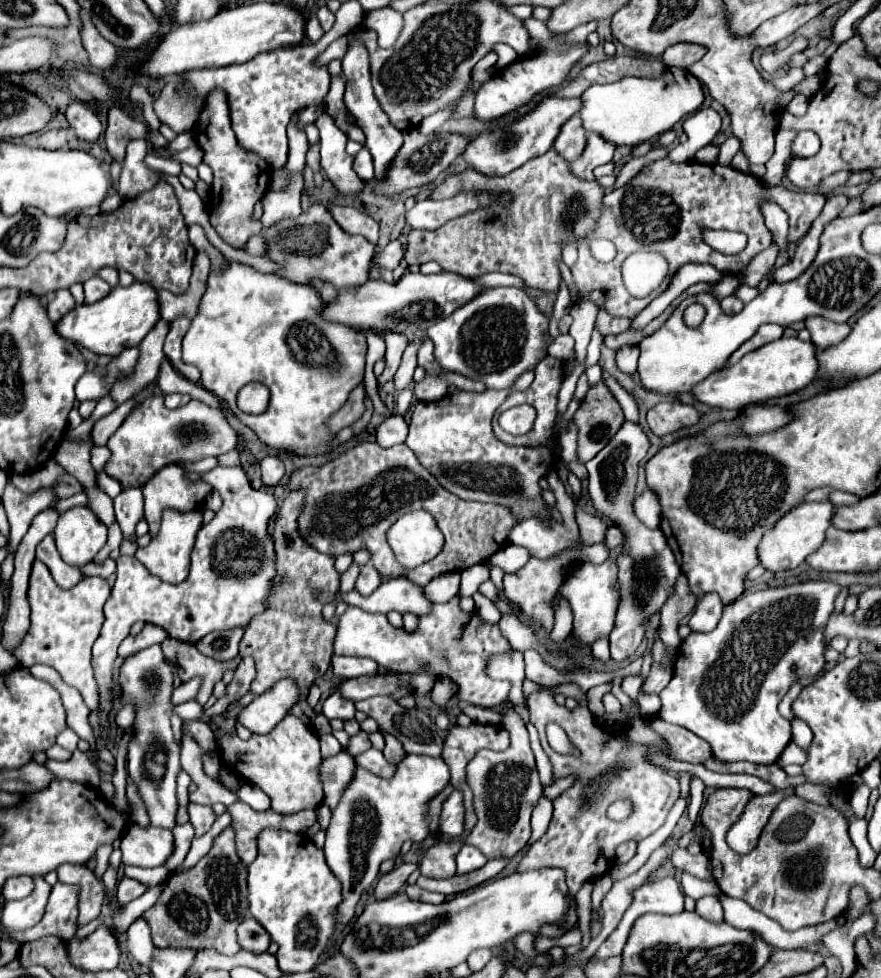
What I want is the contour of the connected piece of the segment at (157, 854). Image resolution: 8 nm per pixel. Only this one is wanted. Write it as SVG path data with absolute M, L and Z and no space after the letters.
M130 825L120 843L122 863L138 867L158 867L172 855L172 831L162 827Z

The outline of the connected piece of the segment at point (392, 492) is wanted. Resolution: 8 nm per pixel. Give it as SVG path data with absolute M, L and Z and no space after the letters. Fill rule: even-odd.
M360 443L352 449L348 449L344 455L340 455L320 467L302 467L302 469L294 471L290 475L288 487L290 489L302 487L306 491L304 509L302 509L298 523L300 523L300 535L304 535L304 539L312 547L316 547L322 553L334 555L334 557L342 555L344 551L354 553L358 549L368 549L372 553L372 565L378 569L378 573L392 575L392 577L406 577L420 585L428 585L434 577L438 577L442 573L464 571L472 565L486 563L486 559L490 559L498 549L508 545L510 529L518 523L518 517L512 513L512 509L508 509L504 505L462 501L460 497L444 491L444 487L438 485L438 481L424 467L420 467L414 453L406 445L394 445L390 449L384 449L378 443ZM416 509L424 509L436 519L438 529L444 535L444 549L432 561L406 571L402 567L398 567L398 563L394 561L392 549L386 543L386 531L388 531L388 525L392 525L400 515L404 515L406 511L416 511Z

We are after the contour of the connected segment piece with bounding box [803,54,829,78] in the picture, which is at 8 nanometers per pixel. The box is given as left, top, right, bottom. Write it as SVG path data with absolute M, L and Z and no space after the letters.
M822 54L810 59L803 66L805 77L807 78L807 77L813 76L818 72L824 70L828 61L829 59L827 60Z

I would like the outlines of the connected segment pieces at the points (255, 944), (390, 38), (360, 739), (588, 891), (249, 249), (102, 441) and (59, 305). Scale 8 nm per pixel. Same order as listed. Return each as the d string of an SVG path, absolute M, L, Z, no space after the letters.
M248 917L244 919L240 925L238 925L238 943L242 949L246 951L252 951L252 953L262 953L268 949L270 945L270 939L268 939L268 933L264 931L264 927L258 927L258 923Z
M388 7L376 9L376 11L370 11L366 15L364 25L378 31L380 47L390 47L398 39L398 33L402 27L402 13L388 9Z
M360 731L358 735L350 737L350 743L348 743L348 747L346 747L346 753L350 753L352 757L356 757L356 755L364 753L364 751L368 749L368 745L370 745L370 741L368 741L368 733Z
M586 883L580 891L578 891L577 904L577 915L578 915L578 927L582 932L582 946L587 947L591 941L590 936L590 918L591 918L591 894L592 894L592 883Z
M254 235L250 237L244 247L242 247L248 255L264 255L264 239L260 235Z
M130 399L125 402L125 404L123 403L116 407L110 415L100 417L100 419L92 425L92 439L94 439L94 445L106 445L106 441L110 439L110 435L116 431L116 427L122 425L122 421L128 417L129 413L136 407L136 405L136 401Z
M60 289L60 291L56 291L54 297L50 299L46 311L48 311L48 317L56 323L64 313L68 313L70 309L74 309L74 305L76 305L76 303L74 303L74 297L70 295L70 291Z

